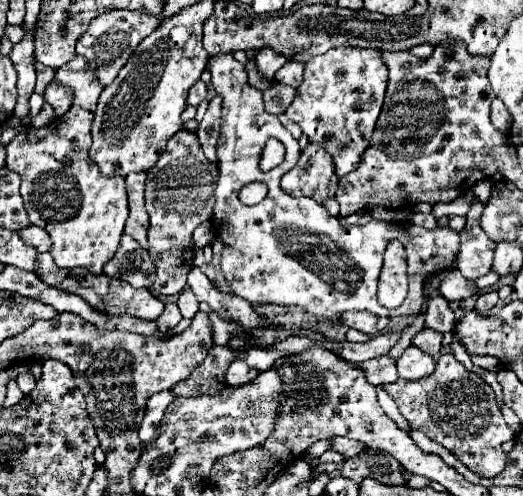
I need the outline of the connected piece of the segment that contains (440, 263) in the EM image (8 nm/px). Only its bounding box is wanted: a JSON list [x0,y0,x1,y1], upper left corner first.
[211,53,459,317]

